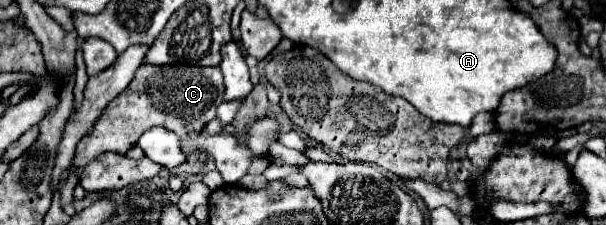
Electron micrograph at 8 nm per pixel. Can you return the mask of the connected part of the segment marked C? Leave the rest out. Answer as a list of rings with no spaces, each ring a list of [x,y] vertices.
[[[141,65],[129,87],[105,107],[93,131],[79,141],[71,167],[77,173],[77,177],[81,177],[81,171],[89,161],[93,161],[105,151],[125,155],[125,151],[137,143],[143,131],[157,125],[177,133],[179,137],[185,135],[185,131],[201,131],[215,117],[217,107],[223,103],[223,95],[225,83],[219,67]]]

